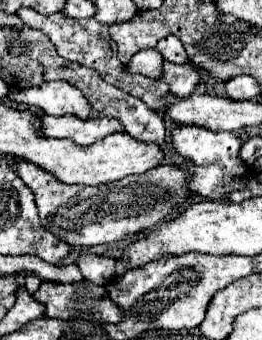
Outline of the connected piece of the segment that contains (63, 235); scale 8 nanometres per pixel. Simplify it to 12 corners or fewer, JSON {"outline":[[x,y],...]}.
{"outline":[[18,162],[40,222],[60,240],[124,240],[184,210],[182,166],[98,186]]}

